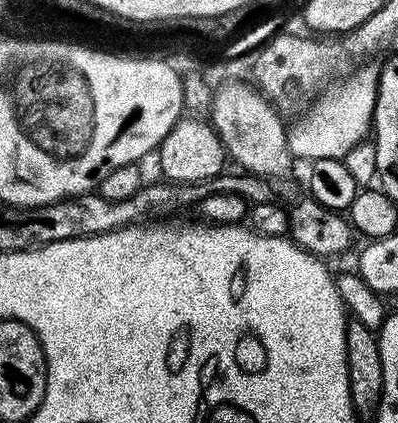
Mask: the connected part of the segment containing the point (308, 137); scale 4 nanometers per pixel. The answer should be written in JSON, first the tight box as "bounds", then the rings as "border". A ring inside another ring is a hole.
{"bounds":[288,65,380,161],"border":[[[360,65],[343,79],[323,88],[314,102],[299,116],[296,124],[288,127],[288,147],[297,160],[311,161],[314,159],[344,159],[363,141],[369,138],[374,124],[372,118],[376,112],[376,94],[380,84],[377,68],[372,65]]]}

